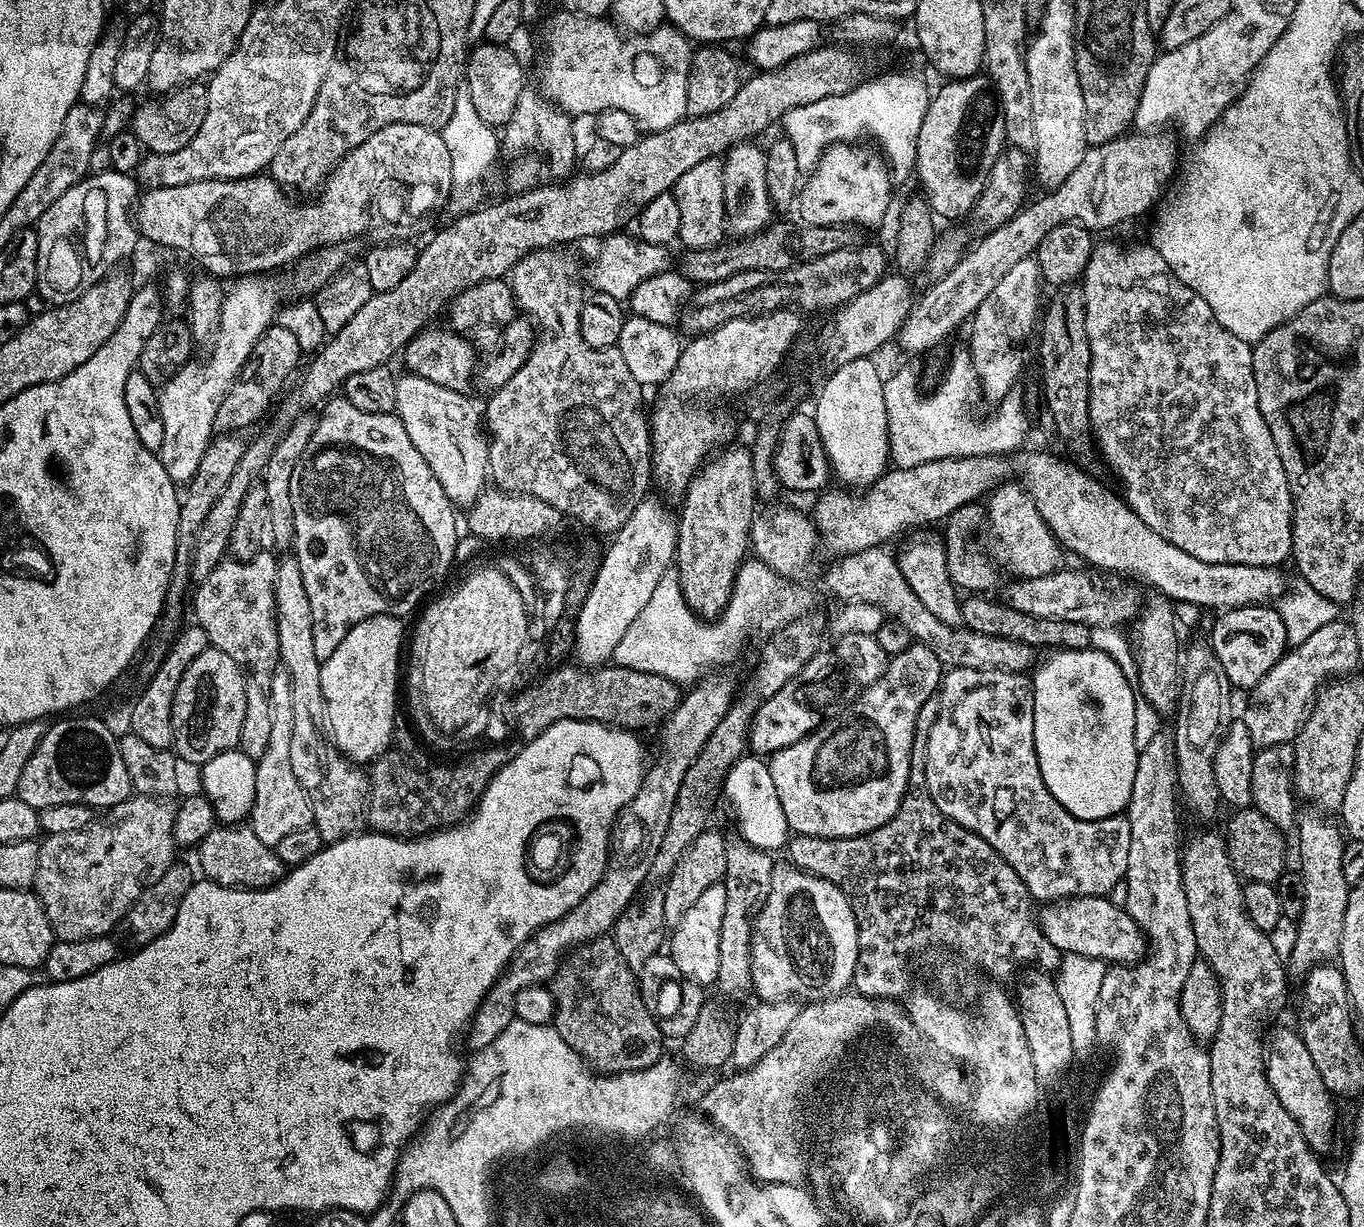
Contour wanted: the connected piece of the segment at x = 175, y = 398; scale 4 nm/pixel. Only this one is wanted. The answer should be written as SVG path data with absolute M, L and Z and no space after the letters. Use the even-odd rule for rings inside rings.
M259 275L237 279L236 289L225 295L221 306L219 336L212 350L203 357L201 364L184 364L182 370L159 389L163 437L158 455L166 474L170 474L177 486L187 485L194 478L202 454L206 454L208 444L214 439L216 415L218 406L222 406L222 398L226 398L254 346L264 337L265 330L277 319L276 303L280 296L268 280L271 279Z

